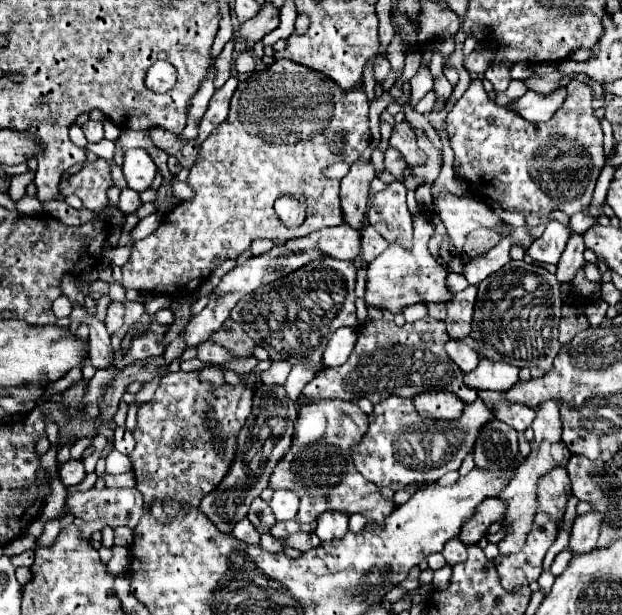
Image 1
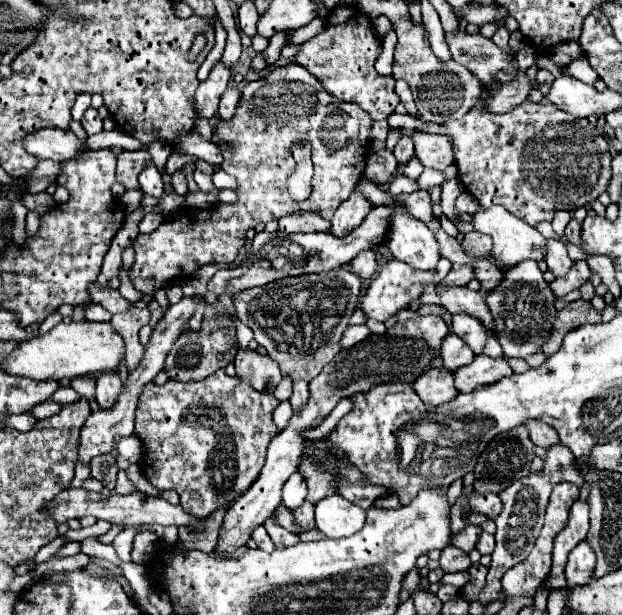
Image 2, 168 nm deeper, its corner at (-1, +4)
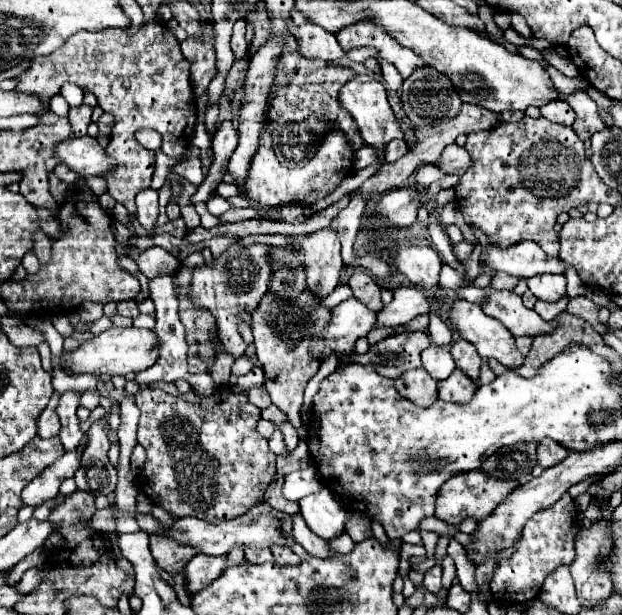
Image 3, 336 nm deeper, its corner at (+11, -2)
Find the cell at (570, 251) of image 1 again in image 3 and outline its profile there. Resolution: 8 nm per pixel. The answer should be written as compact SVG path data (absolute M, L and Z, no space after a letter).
M562 297L562 299L554 301L554 303L538 299L538 301L536 301L536 305L534 305L534 311L536 311L542 319L552 321L560 311L564 311L564 309L566 309L566 305L568 305L568 297Z

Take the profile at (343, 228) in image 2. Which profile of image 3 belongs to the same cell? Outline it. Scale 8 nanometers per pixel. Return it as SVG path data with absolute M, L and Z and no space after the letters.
M332 227L308 233L308 235L284 235L290 243L300 245L304 259L308 263L306 277L308 287L320 297L326 297L334 291L342 273L340 257L340 233Z

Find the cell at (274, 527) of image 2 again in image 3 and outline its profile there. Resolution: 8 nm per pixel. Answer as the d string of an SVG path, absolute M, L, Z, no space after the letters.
M276 545L276 547L270 547L270 551L272 551L276 563L300 563L300 557L290 547Z

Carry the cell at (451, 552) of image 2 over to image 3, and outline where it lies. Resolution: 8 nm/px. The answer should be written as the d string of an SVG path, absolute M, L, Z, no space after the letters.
M434 565L426 571L424 575L424 587L430 591L430 593L436 593L440 587L442 587L442 567L440 565Z

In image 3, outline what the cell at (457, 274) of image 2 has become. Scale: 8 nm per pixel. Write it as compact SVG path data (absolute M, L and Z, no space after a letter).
M402 287L394 291L394 299L388 307L384 307L378 315L378 323L380 325L404 325L408 321L412 321L416 315L428 313L430 311L430 297L424 297L424 289L422 287Z

